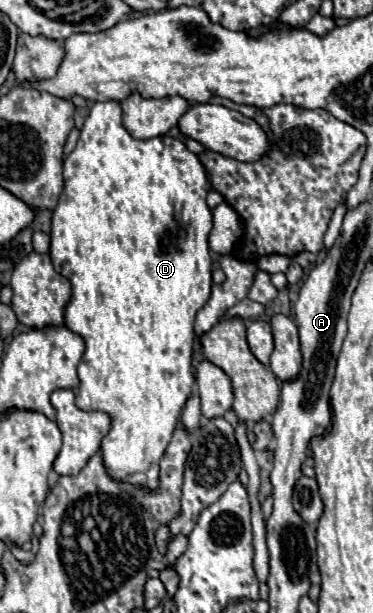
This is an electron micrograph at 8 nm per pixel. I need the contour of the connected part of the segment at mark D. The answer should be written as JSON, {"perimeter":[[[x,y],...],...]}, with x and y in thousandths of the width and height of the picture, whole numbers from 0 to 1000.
{"perimeter":[[[257,166],[241,176],[241,189],[225,199],[220,222],[209,228],[209,238],[172,258],[172,310],[161,316],[155,336],[139,349],[139,378],[134,378],[134,421],[145,431],[145,440],[166,450],[177,450],[193,463],[193,486],[177,499],[177,535],[188,535],[198,545],[220,548],[231,558],[231,571],[220,581],[225,594],[209,594],[209,617],[214,630],[204,639],[204,662],[214,669],[268,669],[284,672],[300,685],[295,705],[279,711],[268,724],[273,757],[306,783],[359,790],[381,799],[413,803],[429,790],[429,763],[424,754],[445,734],[445,728],[461,718],[461,705],[477,695],[483,672],[499,659],[499,653],[515,643],[520,630],[520,600],[515,600],[515,564],[520,564],[520,519],[531,506],[558,493],[563,486],[563,467],[568,467],[568,424],[558,411],[558,382],[568,375],[568,346],[552,336],[552,316],[558,316],[558,290],[547,284],[547,271],[536,271],[536,261],[525,251],[515,251],[499,235],[477,225],[456,222],[424,222],[402,228],[365,228],[343,219],[343,212],[327,206],[327,176],[316,166]]]}

